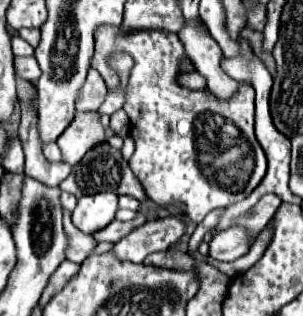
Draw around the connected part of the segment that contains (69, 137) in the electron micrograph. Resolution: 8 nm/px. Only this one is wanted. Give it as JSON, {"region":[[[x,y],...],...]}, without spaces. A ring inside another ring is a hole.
{"region":[[[76,112],[73,124],[57,138],[63,160],[75,166],[95,144],[105,142],[105,130],[97,112]]]}

